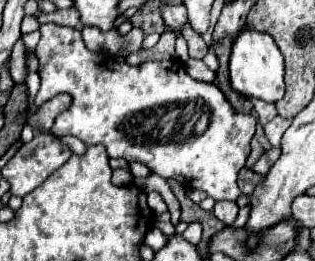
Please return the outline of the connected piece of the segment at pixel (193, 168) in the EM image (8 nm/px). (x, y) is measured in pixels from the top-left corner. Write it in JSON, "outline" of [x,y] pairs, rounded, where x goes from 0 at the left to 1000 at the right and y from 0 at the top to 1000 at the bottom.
{"outline":[[[133,92],[127,100],[133,153],[114,184],[127,222],[127,352],[114,368],[121,391],[146,391],[178,360],[216,352],[229,368],[229,398],[210,429],[197,429],[165,506],[178,521],[241,521],[267,552],[330,552],[343,598],[381,598],[400,613],[438,613],[502,674],[559,686],[590,724],[632,724],[660,736],[679,766],[749,766],[762,751],[762,720],[749,705],[756,659],[775,628],[762,613],[787,613],[794,598],[794,536],[806,521],[813,460],[787,437],[756,437],[711,360],[667,314],[616,307],[571,230],[533,238],[457,238],[438,253],[375,245],[356,215],[324,199],[286,199],[260,153],[260,130],[235,107],[184,100],[184,92]]]}

